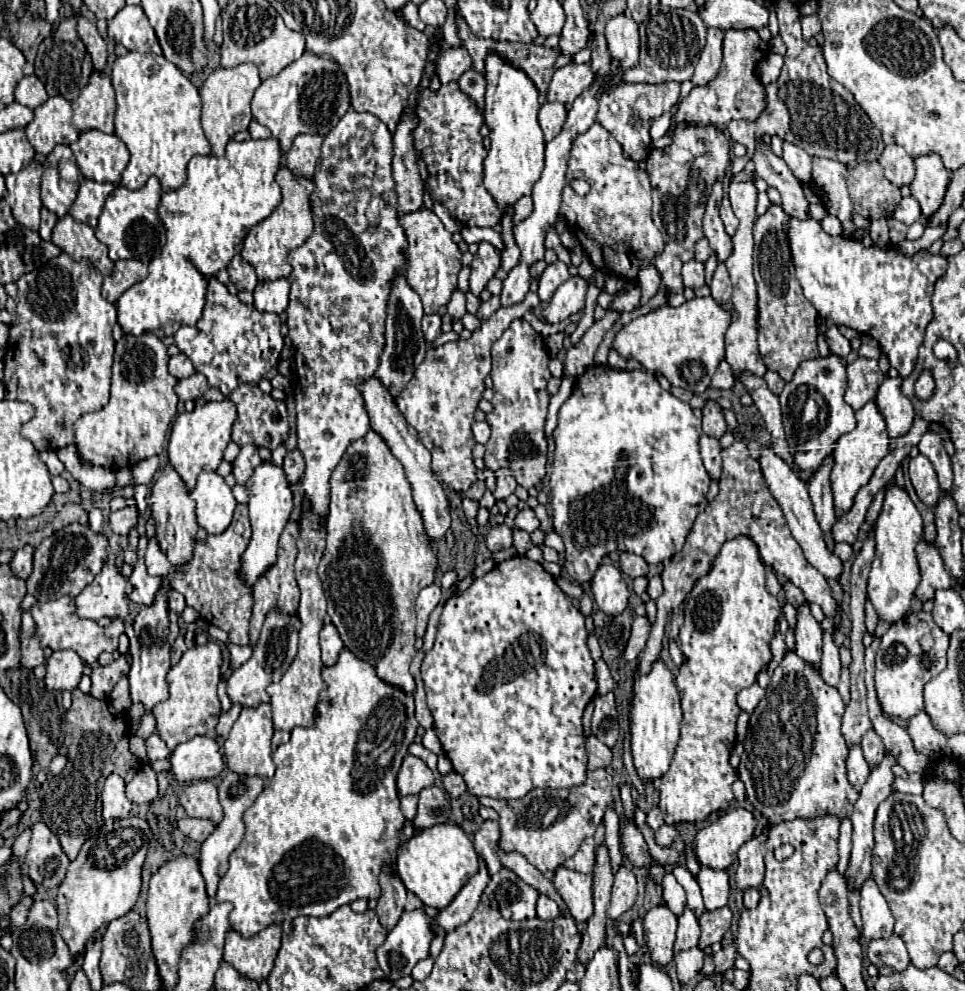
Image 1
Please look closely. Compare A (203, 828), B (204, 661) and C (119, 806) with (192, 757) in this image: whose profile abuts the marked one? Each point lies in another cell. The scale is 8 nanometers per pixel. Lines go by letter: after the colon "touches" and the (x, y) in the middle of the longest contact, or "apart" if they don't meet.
A: apart
B: touches (192, 738)
C: apart

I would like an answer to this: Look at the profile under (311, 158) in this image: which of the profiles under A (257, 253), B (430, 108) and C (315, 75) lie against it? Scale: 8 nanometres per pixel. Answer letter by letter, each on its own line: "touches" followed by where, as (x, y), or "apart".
A: touches (295, 172)
B: apart
C: touches (299, 134)

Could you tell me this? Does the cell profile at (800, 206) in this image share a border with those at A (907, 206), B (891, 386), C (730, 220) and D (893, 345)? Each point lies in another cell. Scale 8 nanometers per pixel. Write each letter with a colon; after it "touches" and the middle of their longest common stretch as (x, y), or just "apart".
A: apart
B: apart
C: apart
D: touches (799, 219)

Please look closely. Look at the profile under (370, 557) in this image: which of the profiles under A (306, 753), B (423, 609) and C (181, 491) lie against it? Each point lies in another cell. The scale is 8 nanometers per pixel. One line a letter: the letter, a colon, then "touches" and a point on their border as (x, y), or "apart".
A: touches (376, 673)
B: touches (414, 608)
C: apart

